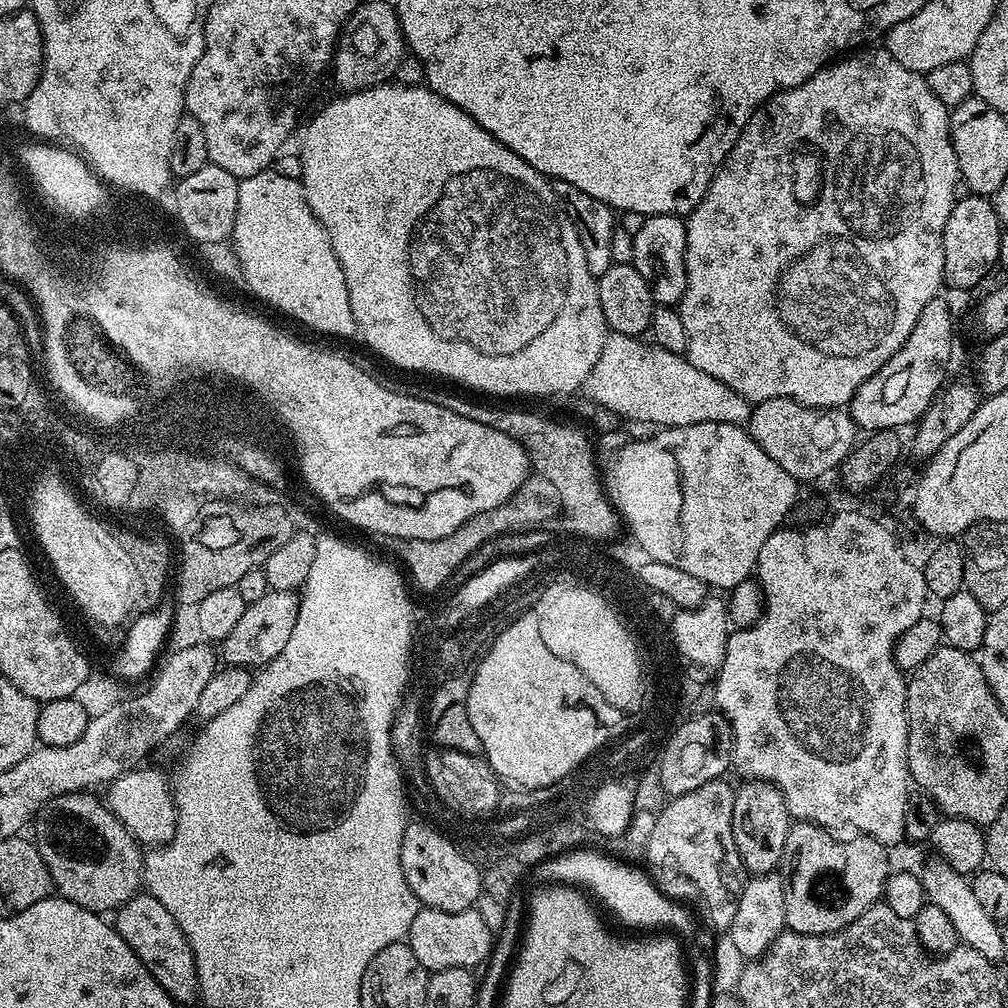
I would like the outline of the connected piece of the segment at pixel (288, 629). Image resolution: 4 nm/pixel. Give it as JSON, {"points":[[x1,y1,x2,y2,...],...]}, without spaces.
{"points":[[269,590,258,602,247,605,242,619,234,625,234,630,230,630,230,634,226,634,226,638,222,641,223,663,234,668,260,670,271,660,276,660,278,654,282,654,282,649,286,647,286,642,290,642,290,634,294,634,294,622,298,622,299,609,300,596,295,591]]}

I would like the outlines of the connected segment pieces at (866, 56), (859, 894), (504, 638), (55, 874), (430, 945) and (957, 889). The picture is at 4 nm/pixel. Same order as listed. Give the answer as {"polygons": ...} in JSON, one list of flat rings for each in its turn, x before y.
{"polygons":[[[883,47,876,48,873,52,864,51,868,50,860,50,855,54,845,55,835,62,825,64,806,82,799,84,797,88,787,88,785,92,774,93,768,103,756,109,750,122,741,132,738,142,734,142,730,154,724,160,724,165,714,174,702,202,698,202,698,206,686,217,686,294,682,294,678,311,682,318,682,326,686,326,688,361,694,366,698,366,698,370,702,370,702,374,710,374,710,378,718,378,718,382,722,382,726,386,730,386,730,390,742,394,742,398,746,398,753,406,770,398,786,398,787,396,808,408,843,409,845,406,851,405,858,386,862,386,862,382,866,382,866,378,873,376,887,360,894,358,894,354,898,354,898,350,906,342,906,338,910,338,910,330,914,330,914,322,918,322,918,314,922,314,926,302,937,299,941,295,940,288,942,289,944,284,942,238,946,230,946,218,950,218,950,210,956,205,958,199,956,184,958,188,961,183,958,158,954,154,954,146,948,129,950,109,930,90,927,79,921,73,906,70,906,66,898,63]],[[807,822,793,823,786,838,782,879,786,898,785,925,798,934,834,934,858,914,881,903,887,882,889,849,871,836,853,835,852,840,835,840,827,828]],[[531,610,514,622,505,633,500,634,493,646,485,657,480,658,477,666,477,672,474,674,471,686,469,686,468,694,468,716,471,726,474,726,474,731,478,734,478,739,481,742,482,756,488,761,488,764,495,770,501,781,507,782,510,785,519,786,521,789,527,789,532,784,545,784,551,779,557,778,565,770,572,769,573,766,578,766,584,763,586,754,600,743,604,737,604,732,608,732,608,708,570,708,570,706,556,706,556,698,552,696,538,696,538,678,532,678,532,620,535,613]],[[85,790,67,792,47,800,34,817,34,843,38,854,42,854,42,862,46,862,46,870,50,870,53,889,63,899,97,914,112,914,141,891,145,853,140,852,141,845,109,810,107,803,92,795,96,794]],[[422,906,418,914,414,914,414,922,410,922,406,943,430,974,451,968,476,970,492,955,494,932,486,926,485,919,475,907,461,912,447,912]],[[932,858,924,869,919,869,918,875,924,887,927,903,938,906,938,910,943,910,949,915,954,930,958,930,960,944,978,950,978,954,990,961,1003,961,1006,949,1002,946,1001,925,992,920,990,914,986,914,986,910,978,903,978,898,974,898,971,879,939,858]]]}

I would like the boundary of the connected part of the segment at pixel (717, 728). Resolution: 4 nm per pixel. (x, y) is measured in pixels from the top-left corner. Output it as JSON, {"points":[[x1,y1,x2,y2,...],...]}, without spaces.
{"points":[[711,711,690,717,685,724,677,723,676,732,667,737,659,753,660,784,669,797,690,794,690,790,698,790,706,782,721,779,724,771,732,768,732,727,723,712]]}

